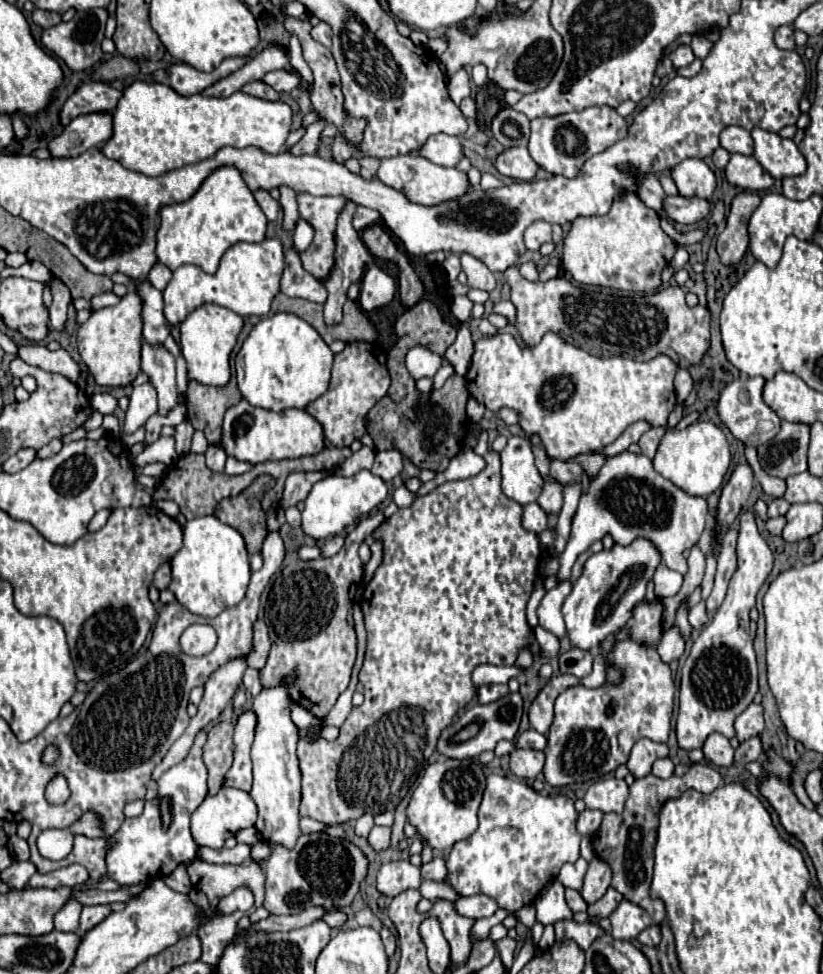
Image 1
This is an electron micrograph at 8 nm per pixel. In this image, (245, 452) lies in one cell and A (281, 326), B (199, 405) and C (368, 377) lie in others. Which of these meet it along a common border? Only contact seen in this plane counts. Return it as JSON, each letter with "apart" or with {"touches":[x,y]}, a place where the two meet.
{"A":{"touches":[269,409]},"B":{"touches":[223,419]},"C":{"touches":[319,424]}}

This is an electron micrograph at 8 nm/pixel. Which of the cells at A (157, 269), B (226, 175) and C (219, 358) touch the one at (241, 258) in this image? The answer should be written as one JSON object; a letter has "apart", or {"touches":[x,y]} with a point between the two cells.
{"A":{"touches":[169,281]},"B":{"touches":[220,258]},"C":{"touches":[215,304]}}

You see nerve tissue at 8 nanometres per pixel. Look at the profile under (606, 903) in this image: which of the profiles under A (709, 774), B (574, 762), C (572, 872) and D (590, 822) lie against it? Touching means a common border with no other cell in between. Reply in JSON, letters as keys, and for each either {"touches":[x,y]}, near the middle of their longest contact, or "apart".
{"A":{"touches":[618,891]},"B":"apart","C":"apart","D":"apart"}

